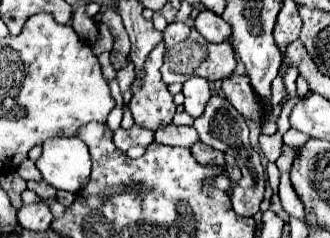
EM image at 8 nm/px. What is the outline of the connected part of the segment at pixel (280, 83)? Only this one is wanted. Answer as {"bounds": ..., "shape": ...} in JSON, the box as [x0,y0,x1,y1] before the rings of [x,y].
{"bounds":[272,64,288,106],"shape":[[[284,64],[284,66],[280,68],[280,74],[278,74],[272,82],[272,105],[274,106],[280,104],[287,96],[284,80],[282,80],[282,76],[284,76],[286,70],[288,70],[288,66]]]}

